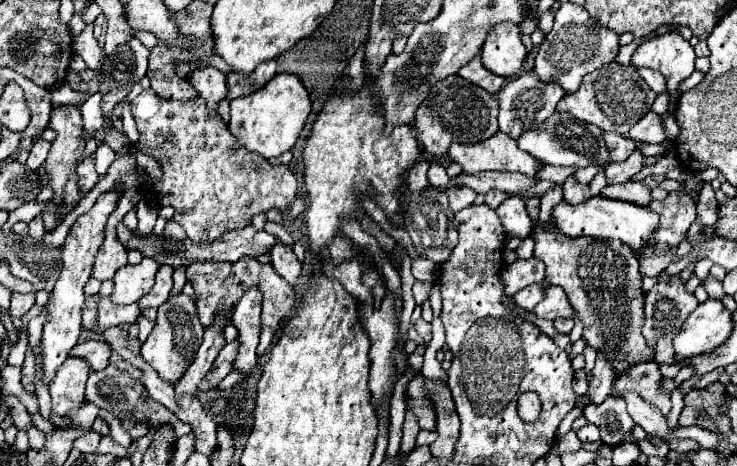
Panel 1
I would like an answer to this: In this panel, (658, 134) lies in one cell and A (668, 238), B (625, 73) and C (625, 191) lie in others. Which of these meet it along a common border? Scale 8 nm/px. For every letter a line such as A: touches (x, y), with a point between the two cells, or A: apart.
A: apart
B: touches (637, 121)
C: apart

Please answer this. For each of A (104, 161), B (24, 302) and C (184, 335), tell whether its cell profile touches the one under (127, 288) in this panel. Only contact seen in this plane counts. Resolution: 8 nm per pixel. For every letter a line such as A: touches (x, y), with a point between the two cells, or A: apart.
A: apart
B: apart
C: apart

